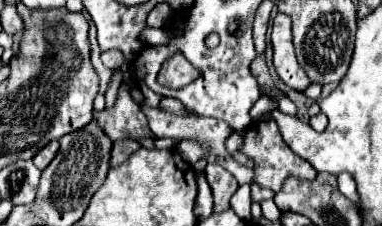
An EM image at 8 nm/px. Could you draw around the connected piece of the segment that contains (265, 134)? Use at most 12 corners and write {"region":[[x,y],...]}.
{"region":[[279,125],[247,127],[239,149],[253,161],[253,183],[279,191],[287,177],[319,173],[281,137]]}

